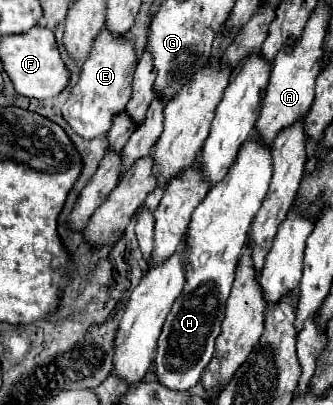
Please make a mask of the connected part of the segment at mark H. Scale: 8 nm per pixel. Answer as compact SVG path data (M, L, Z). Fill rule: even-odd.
M254 135L240 147L226 179L216 183L192 213L192 223L186 233L186 243L190 247L190 271L180 299L176 299L172 311L168 313L156 353L158 381L170 389L192 389L214 355L214 341L220 335L220 323L224 319L234 271L242 249L246 247L252 219L268 193L270 179L272 145L266 145L260 135Z

